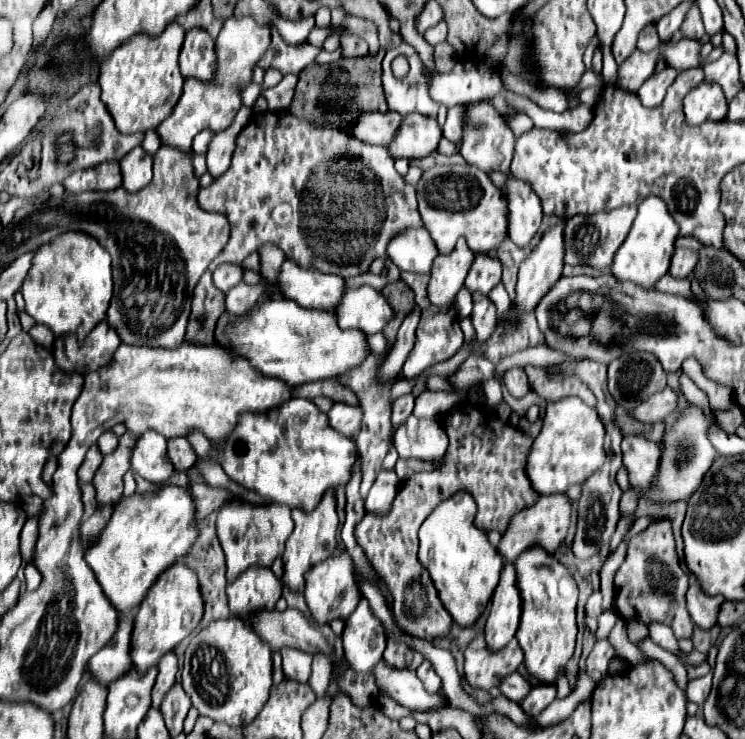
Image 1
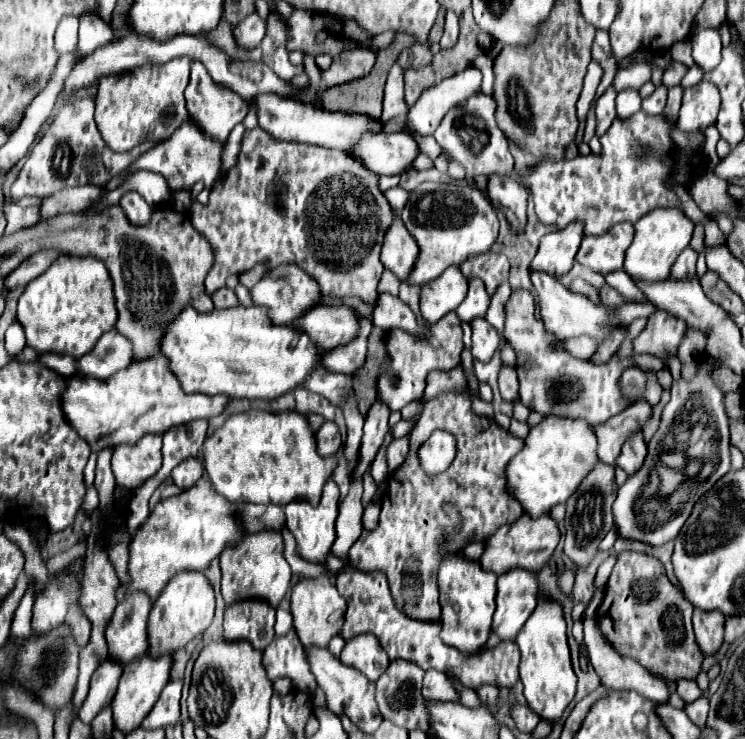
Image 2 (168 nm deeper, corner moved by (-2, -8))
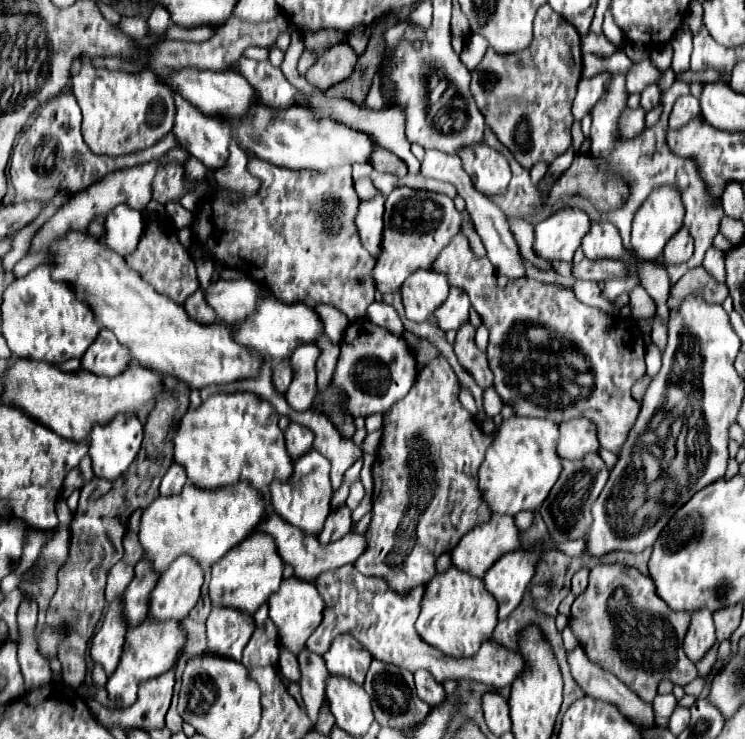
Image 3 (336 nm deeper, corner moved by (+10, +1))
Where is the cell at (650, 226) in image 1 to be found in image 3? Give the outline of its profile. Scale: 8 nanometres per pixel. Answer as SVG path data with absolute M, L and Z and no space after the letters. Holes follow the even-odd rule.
M674 187L654 189L648 195L648 199L642 203L642 207L636 211L634 221L632 221L632 249L634 249L634 253L642 259L650 259L650 261L658 259L662 255L664 245L682 227L682 217L684 217L684 207L682 207L680 193Z

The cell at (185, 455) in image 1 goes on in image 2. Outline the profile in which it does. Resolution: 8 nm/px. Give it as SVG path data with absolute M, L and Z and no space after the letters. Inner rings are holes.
M188 458L172 470L172 480L178 488L188 490L202 478L202 470L204 468L202 468L202 462L198 462L198 458Z

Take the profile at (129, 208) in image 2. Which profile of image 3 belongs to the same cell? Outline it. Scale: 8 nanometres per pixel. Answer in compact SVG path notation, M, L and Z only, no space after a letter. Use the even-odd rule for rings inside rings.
M122 203L120 207L114 207L112 213L108 213L106 229L108 229L106 231L108 247L124 257L136 249L136 243L144 229L142 211L124 207Z

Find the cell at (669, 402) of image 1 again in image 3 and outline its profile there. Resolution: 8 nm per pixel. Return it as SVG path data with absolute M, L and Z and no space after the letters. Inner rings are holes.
M584 417L570 419L560 425L558 455L562 459L582 459L590 451L598 451L600 441L596 439L596 427Z

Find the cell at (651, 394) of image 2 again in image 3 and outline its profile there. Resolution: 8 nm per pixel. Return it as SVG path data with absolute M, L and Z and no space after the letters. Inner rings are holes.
M462 233L456 235L448 247L444 247L444 251L436 257L432 267L436 271L446 273L452 287L460 287L470 295L472 307L480 313L482 323L488 327L490 331L488 361L490 369L494 371L494 387L498 395L504 399L504 403L512 405L516 415L544 417L554 423L568 421L568 409L574 409L574 413L590 417L596 423L602 449L618 455L640 411L640 405L632 399L632 385L646 375L646 363L644 363L646 343L642 339L642 331L638 329L636 321L630 317L610 319L602 311L588 311L596 307L580 303L572 289L540 283L528 277L510 281L506 287L500 289L496 285L496 271L488 261L488 257L476 257L474 251L468 247L468 239ZM538 321L558 321L558 327L554 325L546 327Z

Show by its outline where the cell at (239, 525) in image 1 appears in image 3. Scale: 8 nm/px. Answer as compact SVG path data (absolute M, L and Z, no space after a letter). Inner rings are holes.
M254 531L236 549L228 551L220 561L212 565L212 581L210 581L210 601L220 607L236 607L246 613L256 613L256 609L280 587L284 561L278 555L276 543L270 535Z

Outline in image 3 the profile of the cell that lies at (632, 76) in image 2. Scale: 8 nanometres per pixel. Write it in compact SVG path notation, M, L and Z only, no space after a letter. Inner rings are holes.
M602 71L590 79L582 79L578 83L578 95L574 99L574 107L572 113L576 119L582 119L586 115L586 111L590 111L608 91L608 85L612 81L612 73L610 71Z

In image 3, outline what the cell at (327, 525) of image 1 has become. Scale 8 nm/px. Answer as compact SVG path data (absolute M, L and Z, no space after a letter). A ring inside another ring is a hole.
M310 451L294 461L294 475L288 483L274 481L270 487L272 507L274 511L288 521L290 525L302 529L308 535L320 535L324 527L324 519L330 513L330 499L332 499L332 485L330 485L330 463L318 451Z

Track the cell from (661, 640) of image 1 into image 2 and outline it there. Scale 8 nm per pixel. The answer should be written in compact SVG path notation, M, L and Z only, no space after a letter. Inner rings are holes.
M680 680L680 684L678 684L678 694L680 694L680 698L682 698L684 702L692 702L692 700L696 700L698 696L702 696L698 684L692 682L692 680Z

